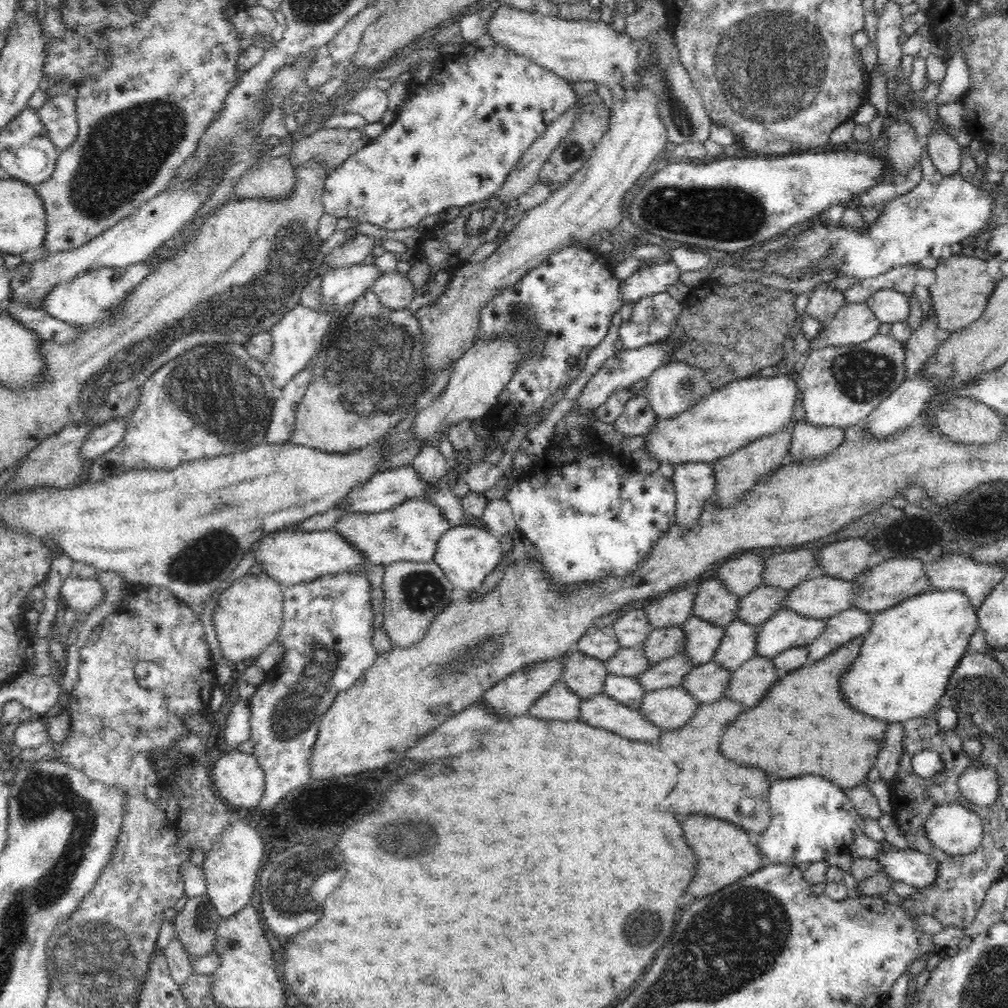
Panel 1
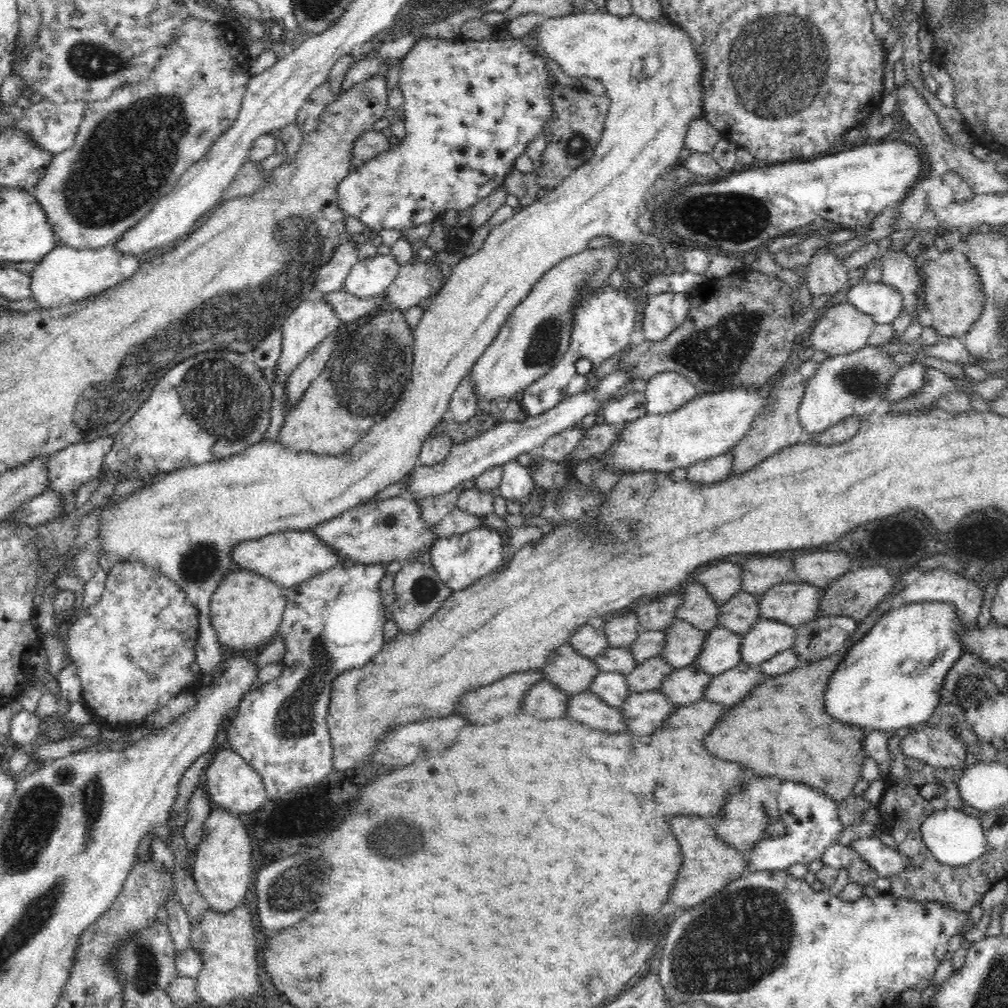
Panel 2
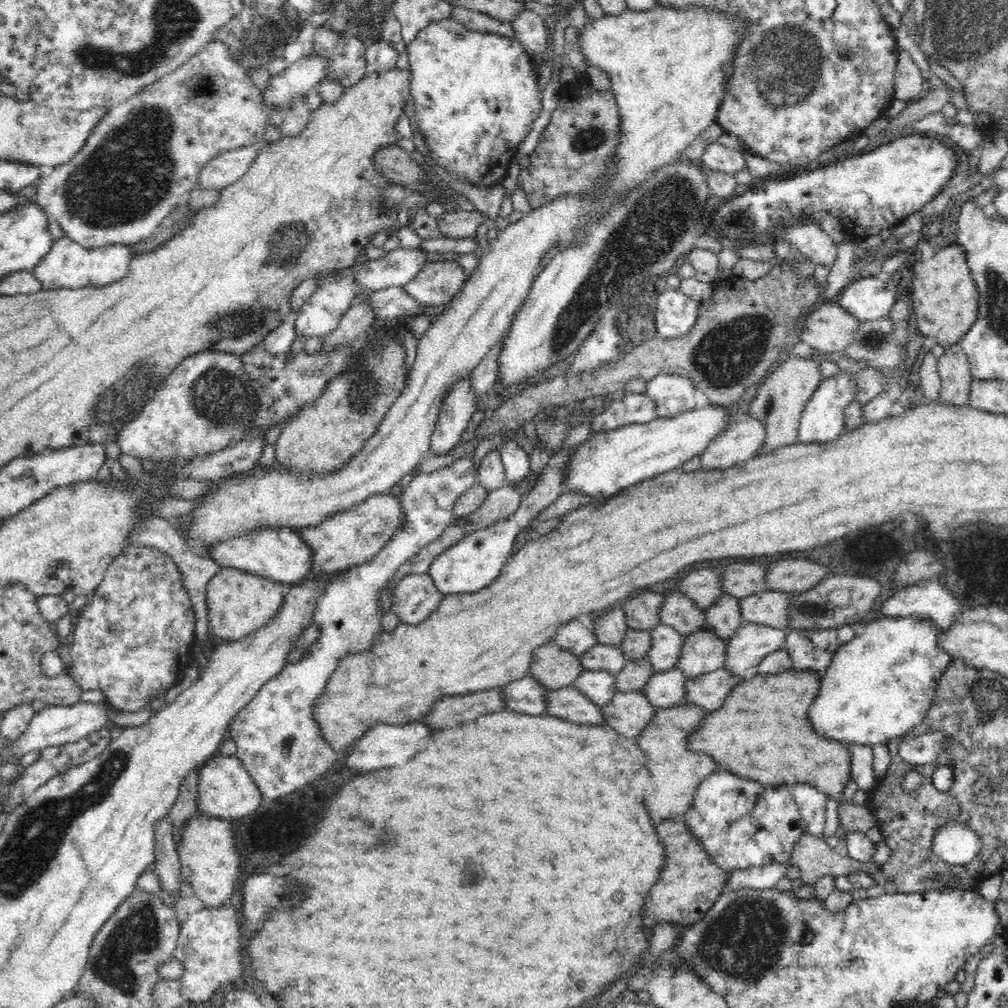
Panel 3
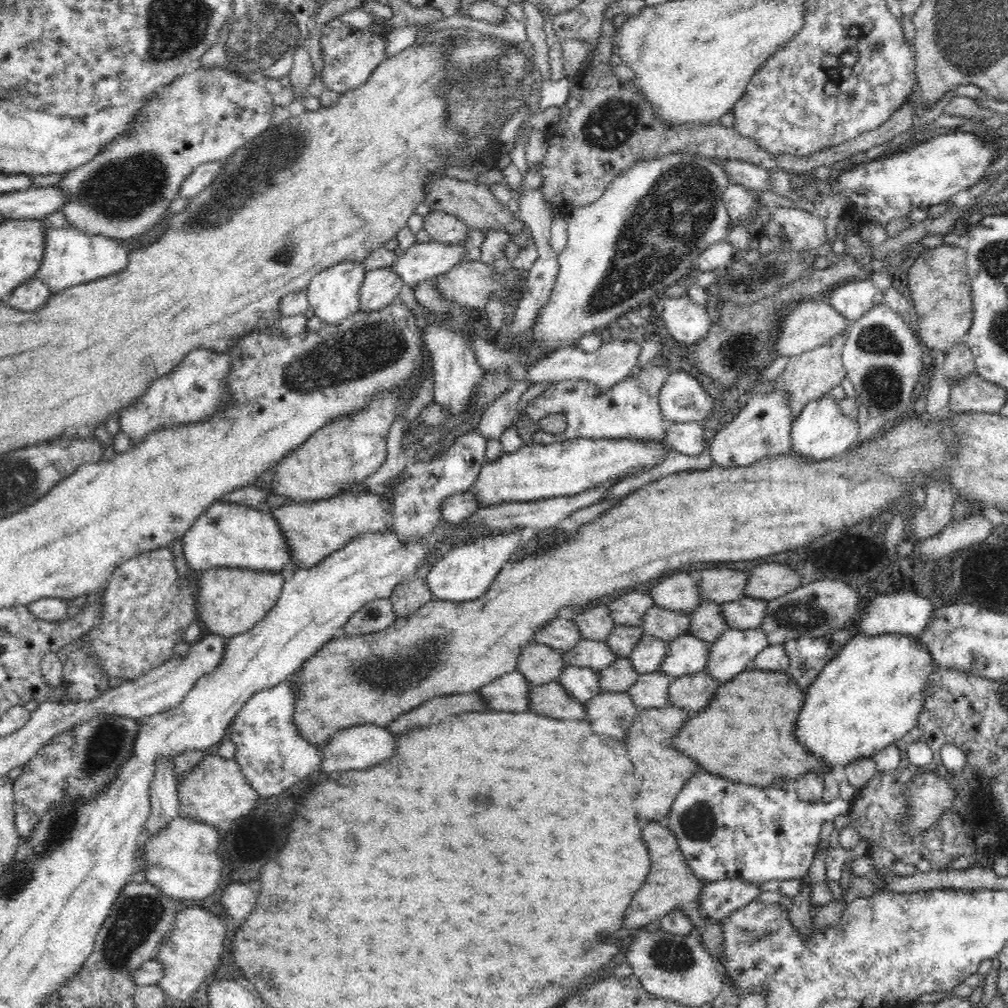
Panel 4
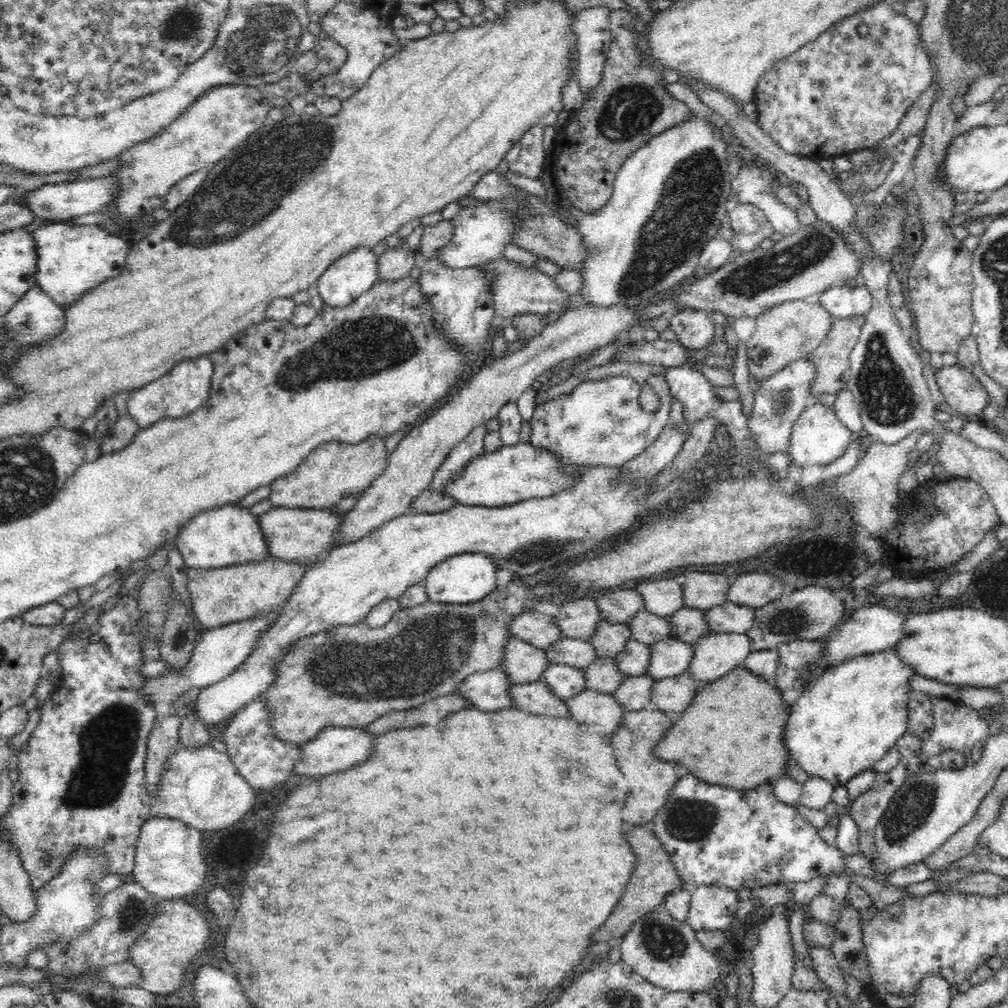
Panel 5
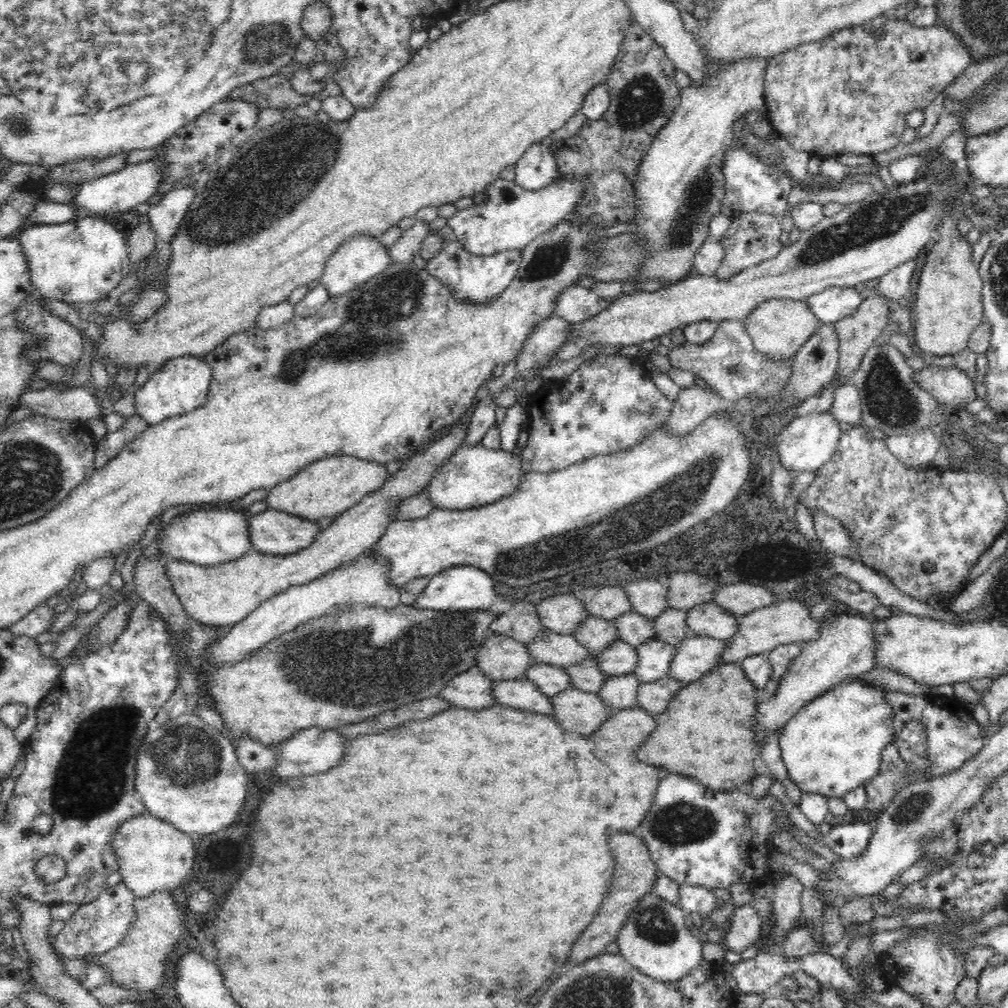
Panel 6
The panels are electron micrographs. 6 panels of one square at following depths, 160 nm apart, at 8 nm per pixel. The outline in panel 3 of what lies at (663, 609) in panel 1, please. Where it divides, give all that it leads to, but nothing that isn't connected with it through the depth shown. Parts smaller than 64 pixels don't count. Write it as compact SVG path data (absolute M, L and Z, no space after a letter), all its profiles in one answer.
M646 592L644 594L635 593L625 600L621 607L626 613L628 628L650 632L660 625L660 608L664 604L665 597L666 594Z

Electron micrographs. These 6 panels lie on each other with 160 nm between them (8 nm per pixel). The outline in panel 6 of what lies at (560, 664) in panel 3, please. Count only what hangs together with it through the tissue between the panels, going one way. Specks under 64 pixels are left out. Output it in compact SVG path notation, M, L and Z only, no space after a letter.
M493 634L480 646L476 664L493 681L524 678L534 663L524 643L506 635Z

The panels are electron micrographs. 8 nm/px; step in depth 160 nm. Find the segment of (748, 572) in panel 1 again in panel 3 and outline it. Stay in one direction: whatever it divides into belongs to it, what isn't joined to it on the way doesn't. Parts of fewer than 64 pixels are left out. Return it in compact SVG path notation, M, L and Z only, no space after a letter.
M710 568L694 570L676 586L675 591L682 592L692 599L700 609L706 611L723 594L721 574Z

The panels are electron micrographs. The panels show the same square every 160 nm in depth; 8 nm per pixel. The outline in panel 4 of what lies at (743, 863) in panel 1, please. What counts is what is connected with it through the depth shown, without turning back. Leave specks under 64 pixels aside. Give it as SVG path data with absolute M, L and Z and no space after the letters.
M665 821L658 822L658 824L648 824L646 828L642 828L642 836L644 836L646 846L648 846L648 852L650 852L648 854L650 855L650 872L648 872L646 882L642 884L642 888L636 892L636 896L634 896L628 912L624 916L624 926L630 932L633 932L641 927L646 927L650 922L658 922L662 916L666 916L668 912L675 908L682 910L685 916L691 920L695 934L700 936L705 949L716 959L719 971L723 976L723 983L730 985L734 996L740 997L738 989L729 980L729 974L721 966L721 958L723 957L721 956L723 953L723 948L721 948L723 941L722 928L720 928L718 923L710 921L708 917L700 913L700 894L702 894L702 888L708 882L692 873L686 857L680 851L676 834L668 829Z

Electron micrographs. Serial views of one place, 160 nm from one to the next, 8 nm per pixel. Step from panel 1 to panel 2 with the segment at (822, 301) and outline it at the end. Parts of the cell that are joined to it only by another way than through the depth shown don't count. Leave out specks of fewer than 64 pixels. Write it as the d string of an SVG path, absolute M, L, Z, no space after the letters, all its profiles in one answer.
M816 250L806 276L809 293L814 298L824 294L834 296L848 282L848 274L843 261L833 253Z

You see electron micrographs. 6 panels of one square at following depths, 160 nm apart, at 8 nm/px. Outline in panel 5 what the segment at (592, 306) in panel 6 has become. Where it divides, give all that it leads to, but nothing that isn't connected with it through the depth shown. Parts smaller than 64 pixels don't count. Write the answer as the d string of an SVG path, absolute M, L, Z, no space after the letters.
M504 256L482 263L479 268L485 274L489 274L489 280L491 280L492 302L494 303L493 325L501 325L502 322L510 321L518 314L540 313L545 316L550 312L570 310L571 296L560 290L554 279L547 273L524 267L524 265L510 261Z

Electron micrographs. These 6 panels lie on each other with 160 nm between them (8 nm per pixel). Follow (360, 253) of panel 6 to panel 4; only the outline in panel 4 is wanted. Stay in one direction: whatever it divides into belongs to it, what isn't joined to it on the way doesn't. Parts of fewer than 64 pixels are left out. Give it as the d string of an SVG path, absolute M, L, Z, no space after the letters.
M342 262L319 272L311 279L307 288L309 307L322 324L340 324L358 311L359 292L365 272L362 262Z

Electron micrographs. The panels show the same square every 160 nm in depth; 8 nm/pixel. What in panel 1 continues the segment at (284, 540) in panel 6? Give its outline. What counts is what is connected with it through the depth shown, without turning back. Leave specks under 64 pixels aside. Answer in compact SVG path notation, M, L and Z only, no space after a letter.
M420 497L408 500L382 513L344 515L335 524L336 530L349 544L352 544L370 566L390 566L393 562L432 562L440 538L451 528L448 518L436 504Z

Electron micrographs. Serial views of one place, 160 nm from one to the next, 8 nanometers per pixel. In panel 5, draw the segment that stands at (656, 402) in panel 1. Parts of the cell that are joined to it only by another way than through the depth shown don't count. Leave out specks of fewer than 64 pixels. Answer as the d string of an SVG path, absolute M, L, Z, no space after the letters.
M689 366L668 368L664 375L666 375L670 394L683 404L683 415L687 421L694 423L698 420L704 420L704 418L717 418L728 428L730 442L733 442L733 448L738 454L741 454L742 458L758 459L759 461L766 455L760 452L757 444L753 442L753 434L749 429L747 416L743 413L739 400L726 401L718 399L715 386L700 371L696 371Z

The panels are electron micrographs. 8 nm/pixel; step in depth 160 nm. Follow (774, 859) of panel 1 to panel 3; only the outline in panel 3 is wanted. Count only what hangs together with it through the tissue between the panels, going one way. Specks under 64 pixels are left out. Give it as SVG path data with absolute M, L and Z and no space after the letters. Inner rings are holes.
M809 784L793 785L790 789L794 803L805 822L806 834L822 836L826 820L824 812L826 812L827 796ZM768 863L762 866L749 866L744 870L732 871L726 886L732 890L741 888L752 889L767 889L774 888L788 872L788 868L792 865L790 863Z

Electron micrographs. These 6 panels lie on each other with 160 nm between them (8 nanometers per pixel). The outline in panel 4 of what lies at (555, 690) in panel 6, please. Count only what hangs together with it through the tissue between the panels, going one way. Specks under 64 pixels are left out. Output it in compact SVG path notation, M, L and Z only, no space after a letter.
M567 665L563 668L558 682L581 703L586 703L603 692L599 673L590 667Z

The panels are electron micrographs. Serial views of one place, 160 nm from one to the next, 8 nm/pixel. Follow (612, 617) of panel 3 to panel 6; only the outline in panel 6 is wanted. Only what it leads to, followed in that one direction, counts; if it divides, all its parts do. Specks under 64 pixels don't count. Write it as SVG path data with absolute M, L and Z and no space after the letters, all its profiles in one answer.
M559 594L542 599L534 607L540 615L544 630L564 635L572 635L574 628L578 628L582 620L591 616L582 601L572 594Z

